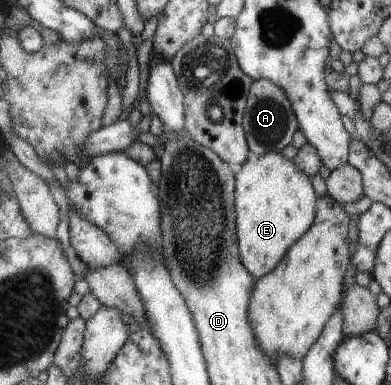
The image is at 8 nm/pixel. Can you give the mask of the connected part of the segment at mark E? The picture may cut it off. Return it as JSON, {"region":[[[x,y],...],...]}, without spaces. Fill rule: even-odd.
{"region":[[[277,152],[262,153],[252,161],[244,160],[237,172],[234,190],[236,191],[234,210],[237,213],[238,250],[242,250],[242,262],[246,262],[246,270],[249,270],[254,278],[264,277],[284,257],[286,249],[312,225],[314,218],[312,206],[317,198],[312,192],[306,173],[298,170],[291,160],[284,160]]]}

